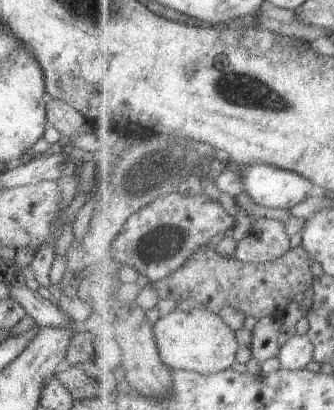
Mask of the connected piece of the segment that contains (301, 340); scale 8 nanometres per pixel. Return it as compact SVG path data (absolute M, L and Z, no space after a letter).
M295 334L282 346L278 354L282 366L289 369L306 369L315 360L315 344L309 334Z

